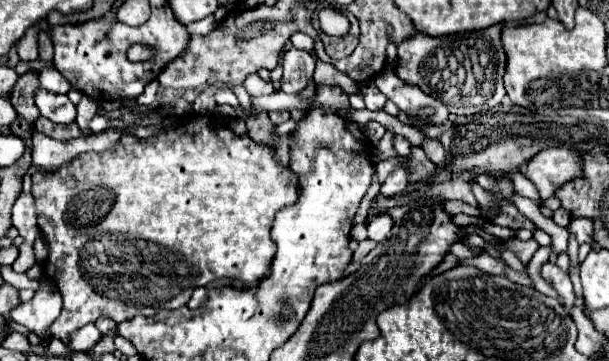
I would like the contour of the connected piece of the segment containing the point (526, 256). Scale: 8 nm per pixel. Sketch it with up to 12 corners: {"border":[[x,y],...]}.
{"border":[[536,240],[504,242],[520,258],[524,266],[540,248]]}

